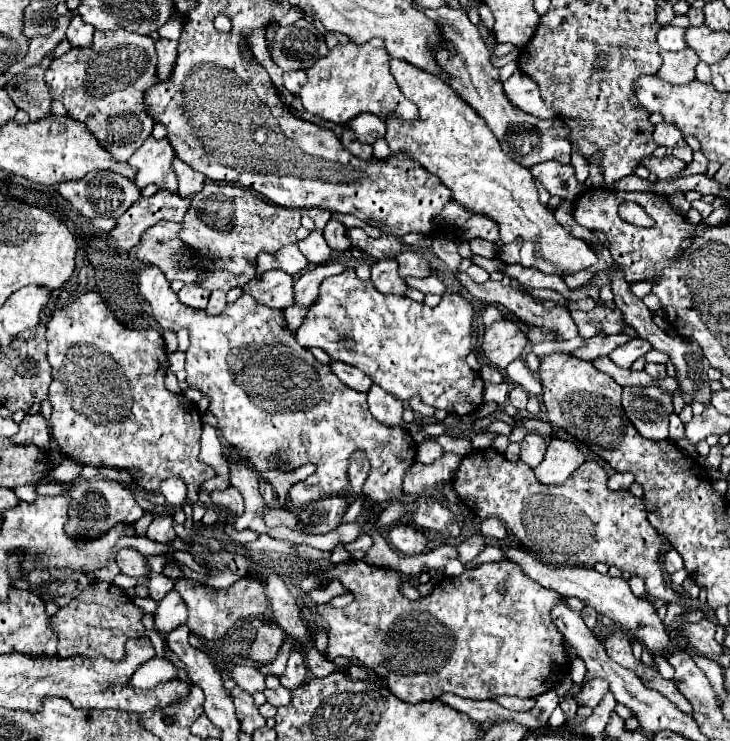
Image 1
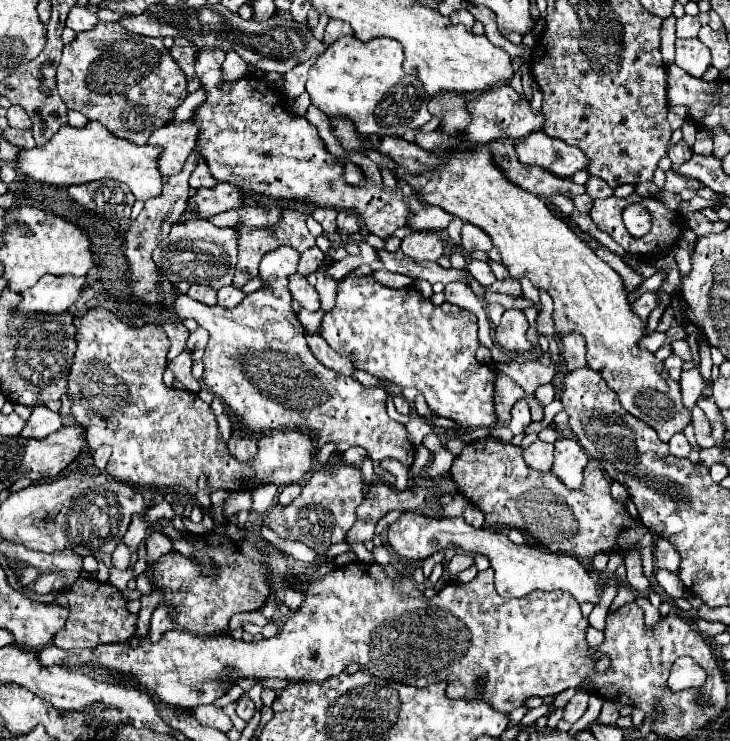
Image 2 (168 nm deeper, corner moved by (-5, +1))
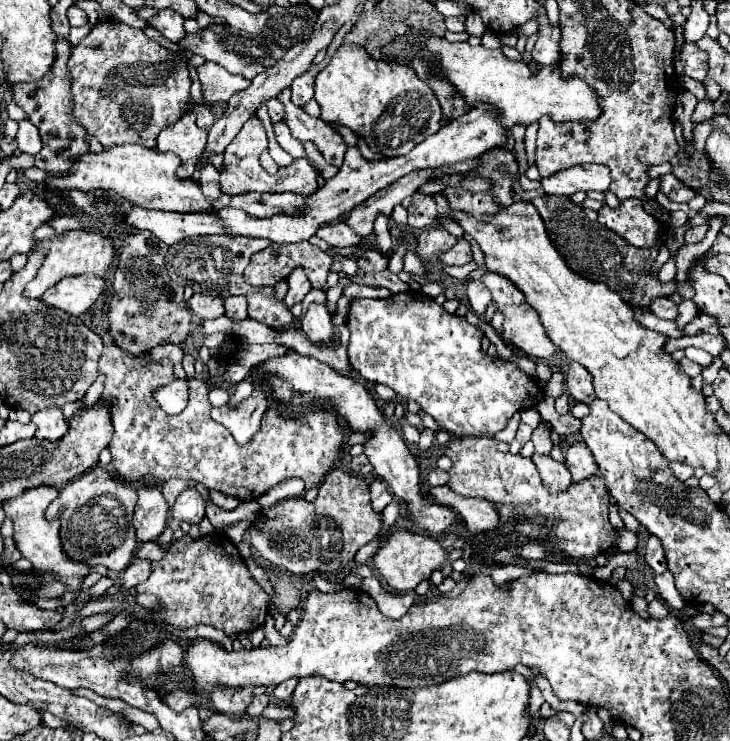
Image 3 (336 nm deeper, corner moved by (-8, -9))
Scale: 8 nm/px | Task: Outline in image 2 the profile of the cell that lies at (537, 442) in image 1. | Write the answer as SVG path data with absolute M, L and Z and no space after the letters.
M536 439L526 451L524 451L524 459L528 463L528 467L536 469L536 471L550 471L552 469L552 453L554 447L550 443L544 443L540 439Z

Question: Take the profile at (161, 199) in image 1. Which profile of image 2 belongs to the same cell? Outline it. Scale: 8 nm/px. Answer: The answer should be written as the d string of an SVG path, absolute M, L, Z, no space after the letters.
M218 183L212 189L198 189L198 193L190 197L188 205L192 205L198 211L200 219L208 219L216 213L244 207L244 193L236 189L236 185Z

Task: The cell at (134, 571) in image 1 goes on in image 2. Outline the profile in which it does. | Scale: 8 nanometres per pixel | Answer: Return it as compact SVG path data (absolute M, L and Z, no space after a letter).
M144 509L144 513L136 513L136 517L132 517L130 529L124 535L124 543L130 549L130 553L136 553L138 551L138 547L144 541L148 529L150 529L150 523L146 521L146 509Z

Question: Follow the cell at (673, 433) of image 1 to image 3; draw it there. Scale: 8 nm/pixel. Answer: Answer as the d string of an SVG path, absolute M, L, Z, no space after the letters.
M679 461L671 463L669 467L671 467L671 471L675 473L675 477L681 479L681 481L687 481L687 479L693 477L693 473L695 473L695 469L693 469L691 465L687 465L687 463L679 463Z

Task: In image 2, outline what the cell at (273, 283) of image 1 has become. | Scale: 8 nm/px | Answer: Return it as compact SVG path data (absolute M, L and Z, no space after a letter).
M292 275L290 277L290 293L292 297L308 311L318 311L320 309L320 299L318 299L318 293L316 289L300 275Z

